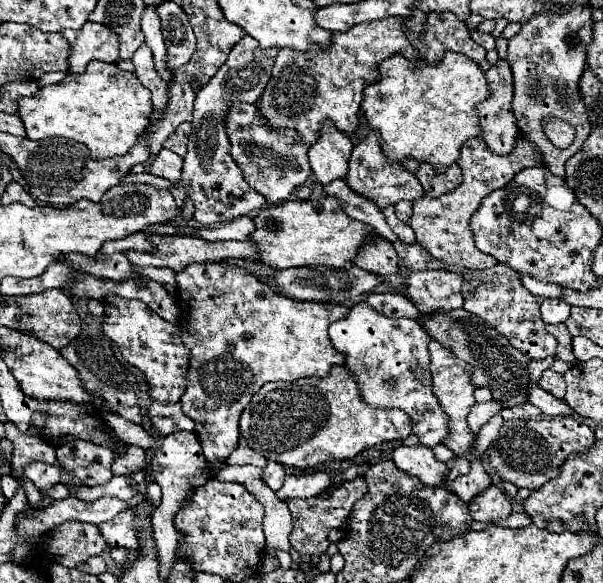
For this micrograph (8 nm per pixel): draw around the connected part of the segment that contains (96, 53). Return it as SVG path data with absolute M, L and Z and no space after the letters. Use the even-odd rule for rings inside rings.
M85 23L81 29L63 29L61 35L69 41L69 73L81 75L89 61L99 59L115 63L119 59L117 35L99 23Z

